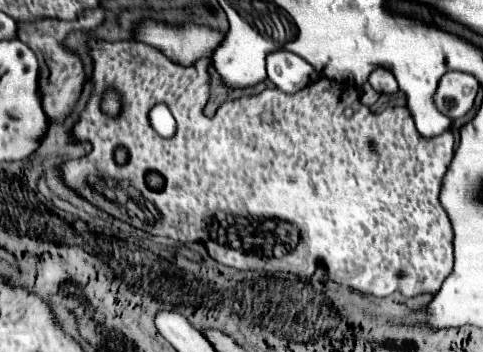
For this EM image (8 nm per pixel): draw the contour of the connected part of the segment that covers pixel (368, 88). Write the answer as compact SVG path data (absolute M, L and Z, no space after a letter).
M368 82L363 84L363 86L360 86L359 89L360 101L368 107L372 106L380 96L380 94L376 92Z

